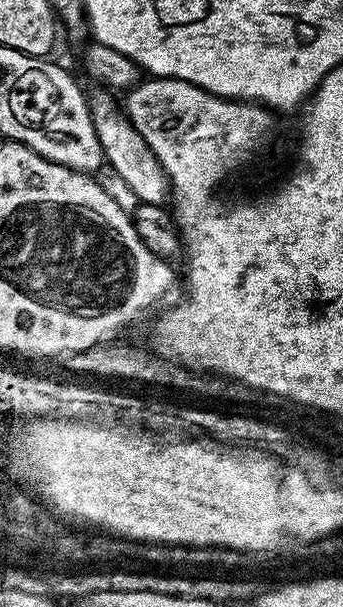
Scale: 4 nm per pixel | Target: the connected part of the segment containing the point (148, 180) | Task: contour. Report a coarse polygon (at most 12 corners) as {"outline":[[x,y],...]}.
{"outline":[[112,94],[87,106],[104,162],[145,205],[171,181],[139,126]]}

